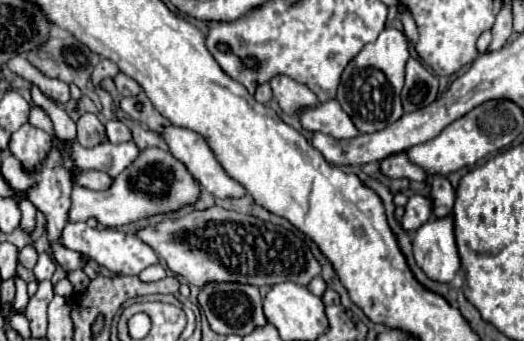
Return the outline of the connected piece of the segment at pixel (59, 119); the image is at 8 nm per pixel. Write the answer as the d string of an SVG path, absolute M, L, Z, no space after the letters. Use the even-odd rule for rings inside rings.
M32 87L32 99L38 107L42 107L50 115L50 119L54 121L54 131L58 137L76 141L76 123L68 117L68 113L64 109L56 107L48 97L44 97L44 93L38 87Z

